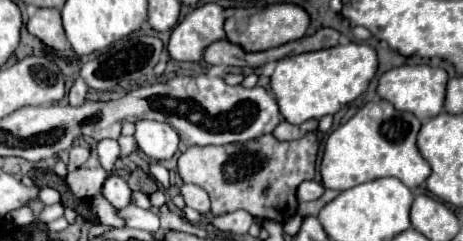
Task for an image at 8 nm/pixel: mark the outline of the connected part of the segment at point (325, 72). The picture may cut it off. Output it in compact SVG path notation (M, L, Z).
M349 42L317 52L289 56L277 62L271 76L271 90L277 98L283 118L291 124L303 124L311 118L337 114L349 102L359 98L377 72L377 52L363 42Z

